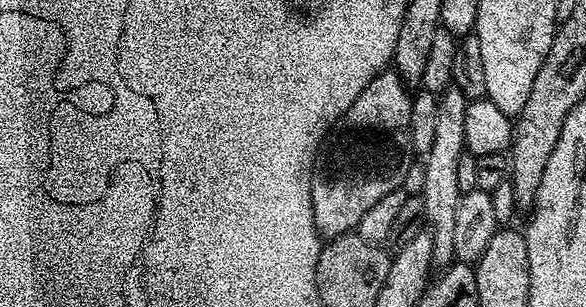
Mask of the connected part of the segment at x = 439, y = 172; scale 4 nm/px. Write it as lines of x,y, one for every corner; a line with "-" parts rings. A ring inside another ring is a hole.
453,86
441,93
436,110
436,136
433,139
432,148
424,155
424,186
422,197
424,198
424,210
426,211
426,223
432,242
433,267
445,270
455,263
452,237
456,226
456,206
462,197
459,181
460,158
467,151
464,120
468,101
460,90

